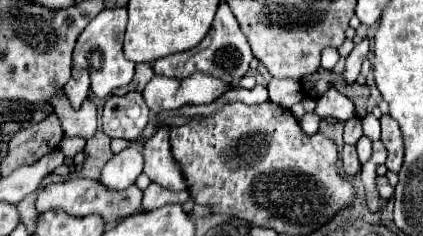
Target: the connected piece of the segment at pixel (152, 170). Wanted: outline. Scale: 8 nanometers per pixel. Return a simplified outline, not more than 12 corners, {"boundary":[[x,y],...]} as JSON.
{"boundary":[[168,125],[144,149],[144,173],[172,191],[186,191],[170,153]]}

